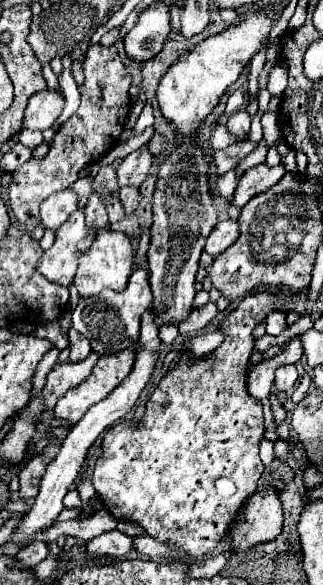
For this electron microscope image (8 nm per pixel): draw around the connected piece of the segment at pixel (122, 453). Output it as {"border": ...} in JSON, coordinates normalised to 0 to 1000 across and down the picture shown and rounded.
{"border":[[[793,497],[768,508],[749,511],[749,518],[737,518],[731,528],[718,528],[675,556],[675,566],[693,573],[693,583],[675,597],[663,597],[650,607],[619,610],[619,614],[588,614],[588,607],[563,607],[557,617],[545,621],[539,631],[526,631],[502,651],[489,655],[489,662],[477,665],[471,679],[452,689],[452,706],[433,720],[372,720],[359,726],[347,726],[334,733],[334,740],[316,750],[316,778],[297,788],[291,798],[291,836],[310,846],[322,867],[378,891],[421,891],[433,894],[464,918],[489,921],[489,925],[526,925],[545,938],[594,949],[594,952],[625,952],[638,945],[650,945],[656,938],[669,938],[669,932],[687,925],[687,918],[712,908],[718,891],[731,891],[731,880],[743,874],[743,863],[755,863],[755,856],[793,839],[793,826],[817,809],[817,791],[805,785],[805,754],[817,747],[817,703],[799,682],[786,682],[768,668],[768,614],[774,603],[786,597],[786,573],[780,566],[830,542],[830,535],[842,532],[848,518],[861,518],[861,504],[842,497]]]}

